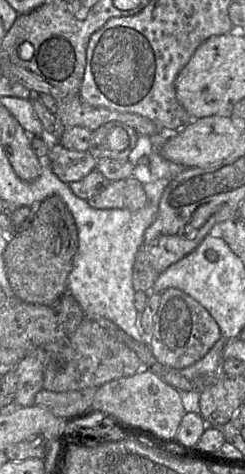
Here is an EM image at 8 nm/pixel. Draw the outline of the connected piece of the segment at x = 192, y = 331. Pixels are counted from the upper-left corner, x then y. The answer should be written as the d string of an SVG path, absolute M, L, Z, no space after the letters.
M175 287L160 293L149 347L161 364L174 369L186 368L202 359L220 337L221 331L215 319L193 297Z

